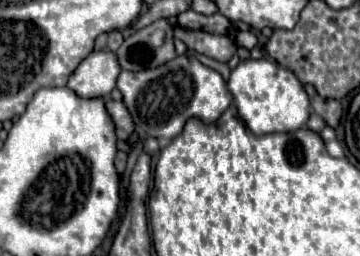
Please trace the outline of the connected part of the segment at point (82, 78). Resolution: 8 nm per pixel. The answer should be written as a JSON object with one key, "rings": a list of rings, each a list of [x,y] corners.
{"rings":[[[108,50],[92,52],[78,64],[66,86],[80,98],[104,98],[114,90],[118,72],[120,66],[116,54]]]}

